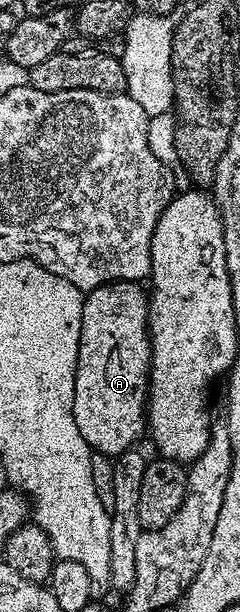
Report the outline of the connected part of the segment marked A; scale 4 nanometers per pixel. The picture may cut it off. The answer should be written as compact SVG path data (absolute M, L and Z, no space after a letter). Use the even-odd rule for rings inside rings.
M114 280L111 284L101 284L98 288L85 293L82 301L82 325L80 326L80 342L78 343L78 365L76 366L76 382L74 383L74 401L72 402L72 414L76 418L76 430L88 442L88 446L95 453L102 453L111 458L117 458L122 452L129 452L134 444L147 431L146 401L148 399L148 377L150 374L150 305L148 292L141 283L133 280Z

